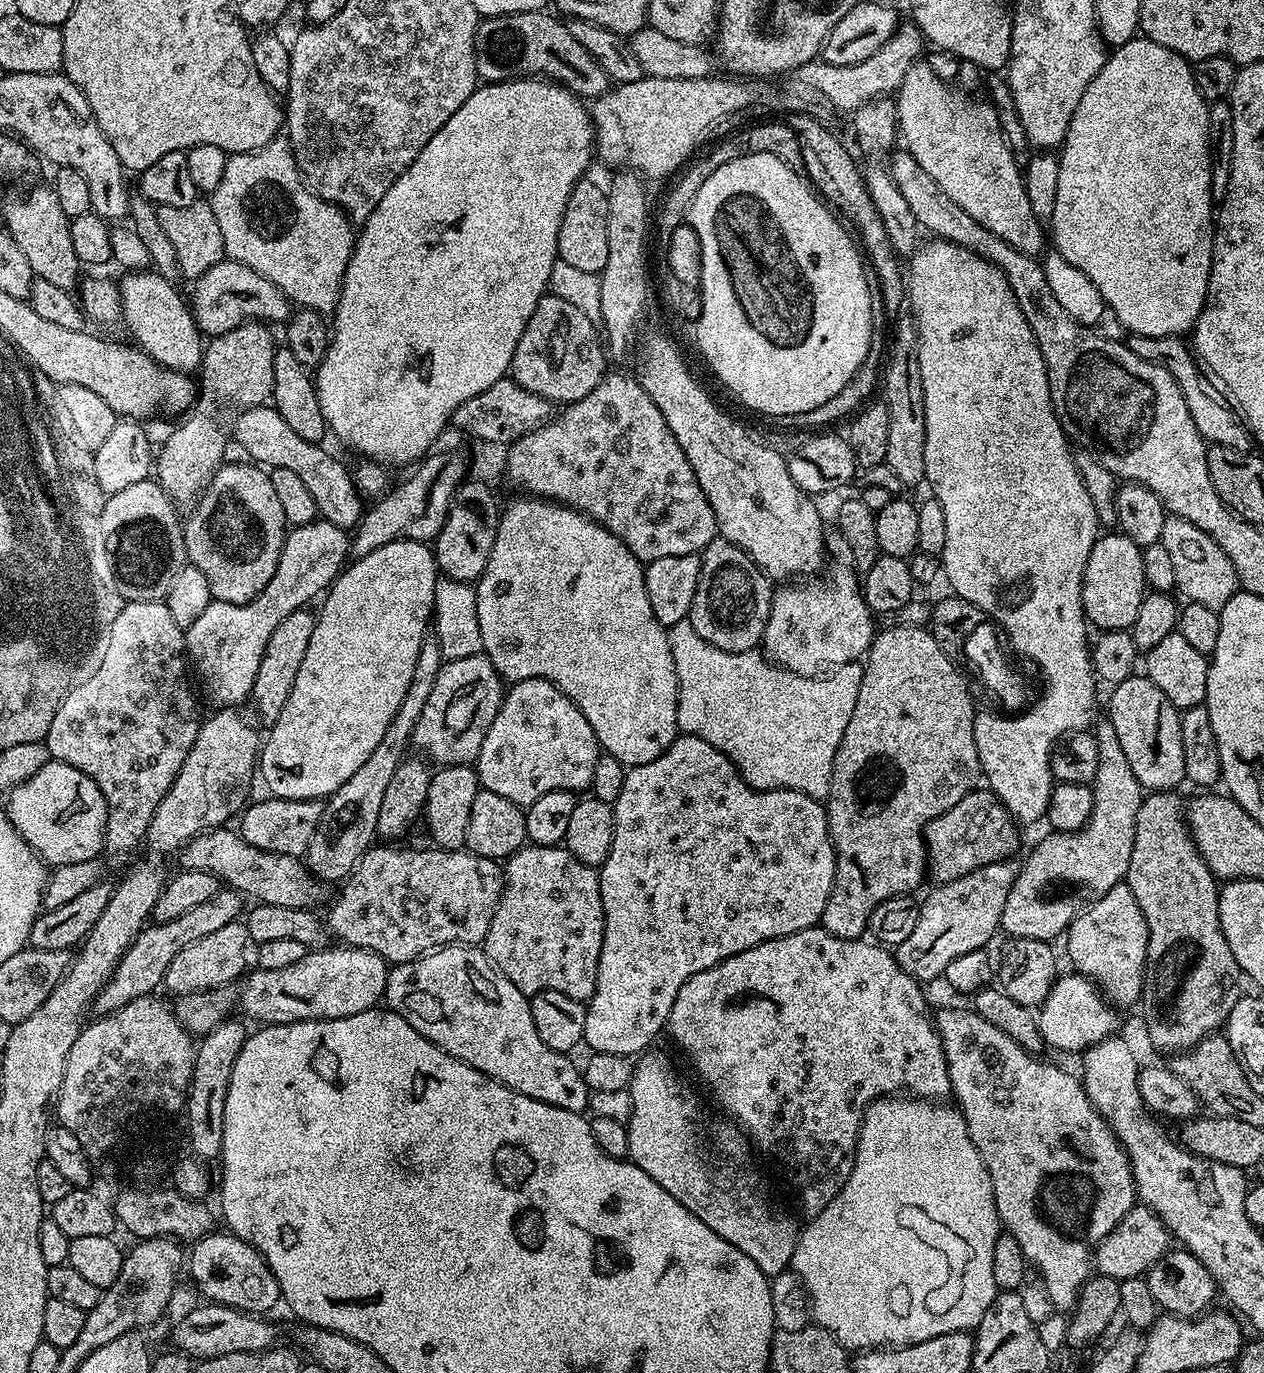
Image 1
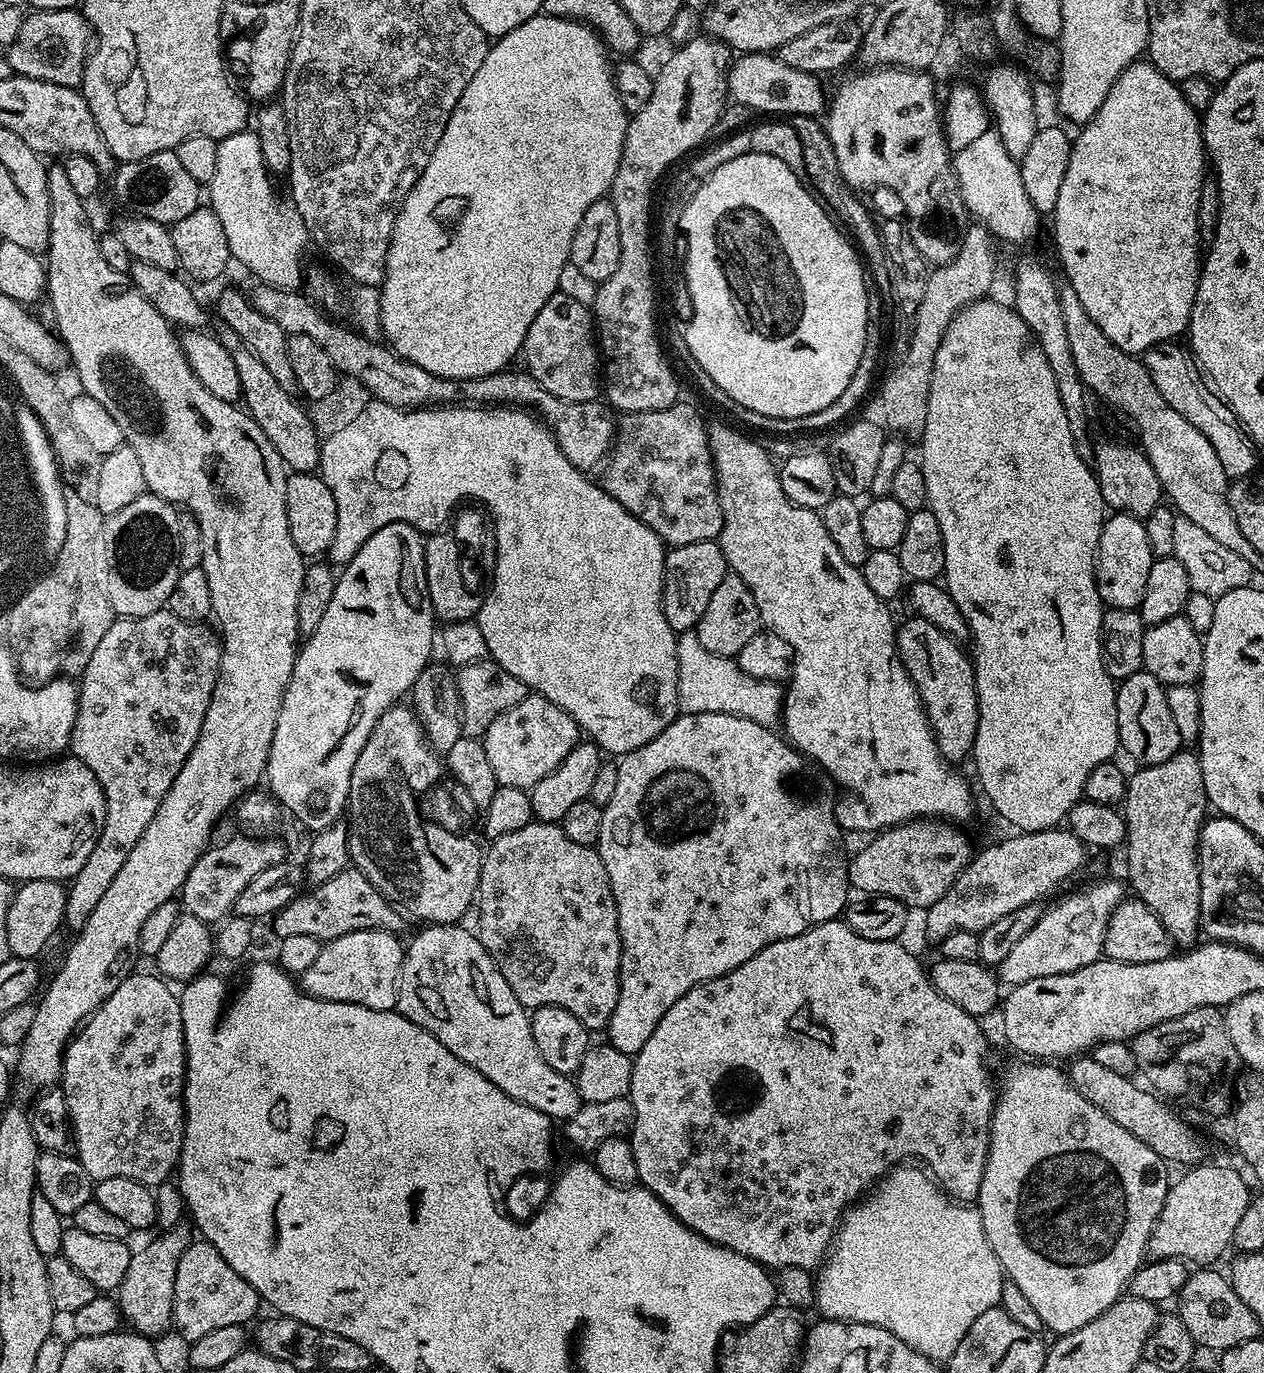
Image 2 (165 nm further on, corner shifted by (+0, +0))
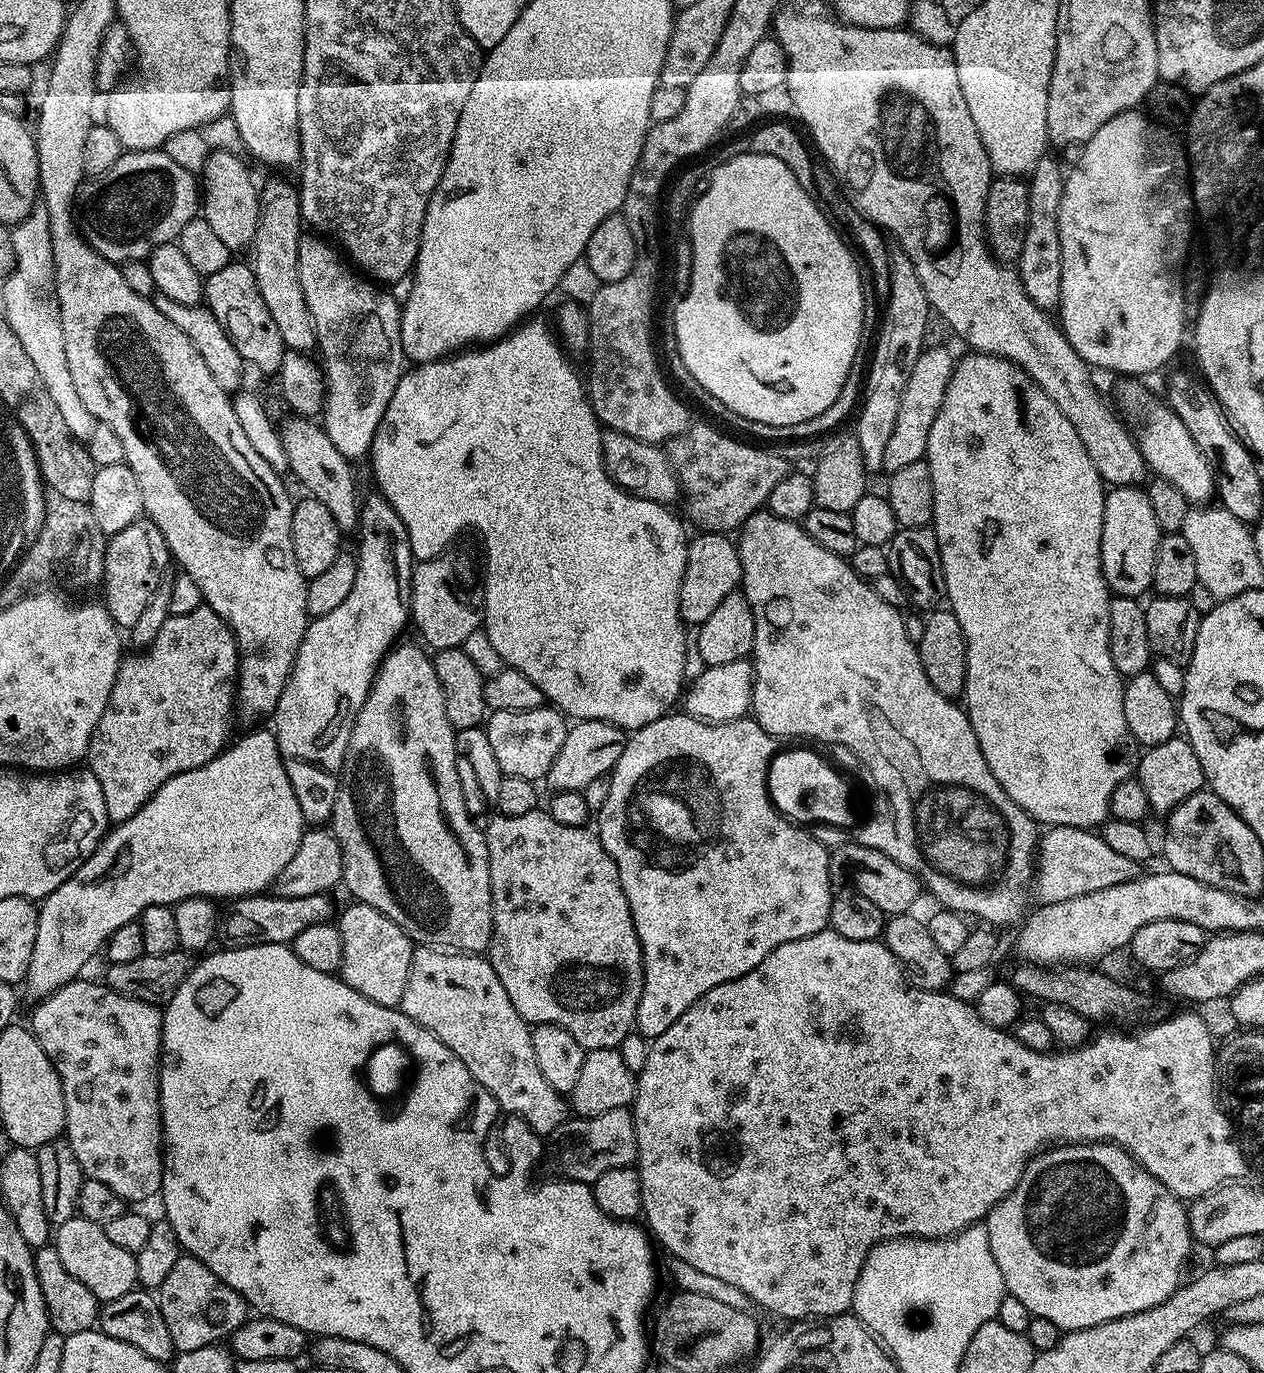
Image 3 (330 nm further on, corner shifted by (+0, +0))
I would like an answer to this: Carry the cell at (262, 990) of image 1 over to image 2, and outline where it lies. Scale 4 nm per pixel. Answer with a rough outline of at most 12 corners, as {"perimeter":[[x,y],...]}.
{"perimeter":[[354,930],[323,941],[307,996],[393,1011],[405,945]]}

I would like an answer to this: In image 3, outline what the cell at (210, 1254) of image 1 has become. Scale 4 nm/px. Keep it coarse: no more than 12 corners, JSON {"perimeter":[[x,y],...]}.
{"perimeter":[[201,1260],[158,1299],[177,1353],[227,1341],[248,1305]]}

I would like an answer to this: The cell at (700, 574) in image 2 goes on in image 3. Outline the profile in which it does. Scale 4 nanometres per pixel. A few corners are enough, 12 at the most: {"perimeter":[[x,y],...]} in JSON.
{"perimeter":[[723,532],[688,541],[680,619],[699,626],[741,587]]}

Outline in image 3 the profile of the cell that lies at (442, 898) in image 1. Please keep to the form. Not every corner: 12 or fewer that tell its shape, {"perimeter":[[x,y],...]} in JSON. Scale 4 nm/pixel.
{"perimeter":[[329,893],[238,896],[216,917],[221,949],[291,945],[333,919]]}

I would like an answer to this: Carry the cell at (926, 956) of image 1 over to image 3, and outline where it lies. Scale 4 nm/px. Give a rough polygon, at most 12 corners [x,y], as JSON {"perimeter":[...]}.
{"perimeter":[[1095,831],[1039,837],[1034,896],[1066,902],[1141,875]]}

